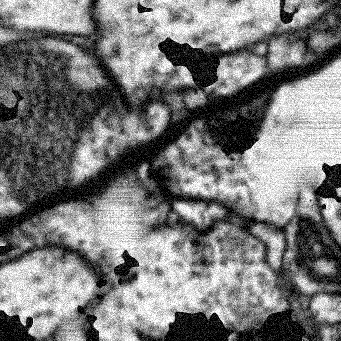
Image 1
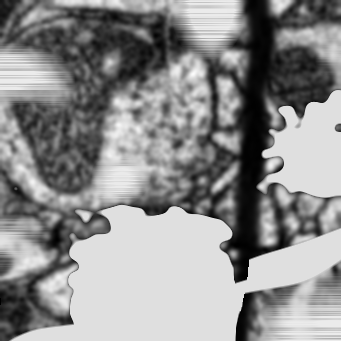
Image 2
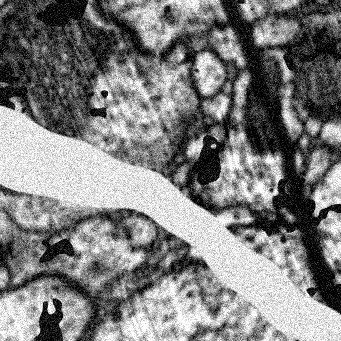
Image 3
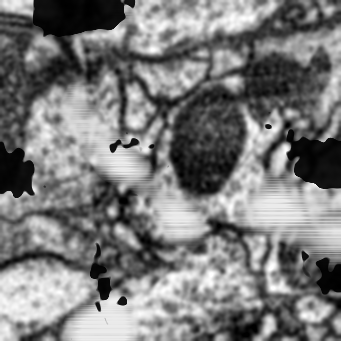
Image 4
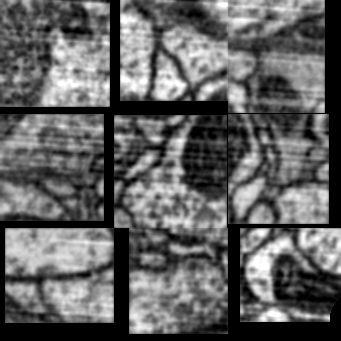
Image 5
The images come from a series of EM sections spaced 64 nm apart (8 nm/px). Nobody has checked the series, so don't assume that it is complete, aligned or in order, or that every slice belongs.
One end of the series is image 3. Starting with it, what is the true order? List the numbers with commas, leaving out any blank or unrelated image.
3, 1, 4, 2, 5

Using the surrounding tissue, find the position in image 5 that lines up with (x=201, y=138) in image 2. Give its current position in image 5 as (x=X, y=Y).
(x=128, y=119)

